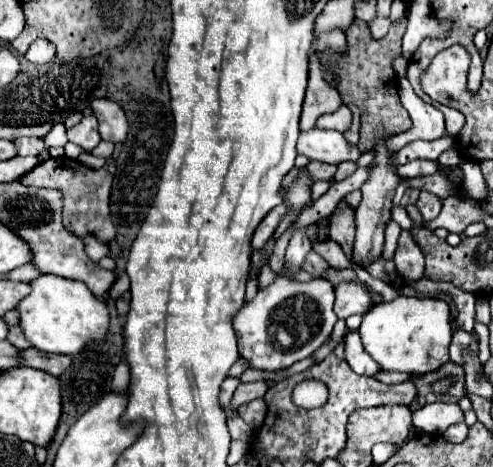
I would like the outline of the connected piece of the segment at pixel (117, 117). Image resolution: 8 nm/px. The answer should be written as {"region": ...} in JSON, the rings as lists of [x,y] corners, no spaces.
{"region":[[[95,99],[91,107],[99,121],[101,139],[111,141],[111,143],[123,143],[129,131],[123,109],[115,101],[109,101],[109,99]]]}

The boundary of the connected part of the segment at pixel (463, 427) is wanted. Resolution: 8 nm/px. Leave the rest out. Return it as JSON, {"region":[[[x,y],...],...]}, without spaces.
{"region":[[[457,423],[457,425],[451,425],[451,427],[443,433],[443,437],[445,437],[447,441],[451,441],[451,443],[461,443],[461,441],[467,437],[467,431],[469,431],[467,423]]]}

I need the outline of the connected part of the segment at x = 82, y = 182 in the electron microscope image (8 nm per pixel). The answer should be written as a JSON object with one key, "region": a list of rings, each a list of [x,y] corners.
{"region":[[[59,157],[59,159],[47,159],[39,163],[33,171],[23,175],[19,179],[23,185],[33,185],[33,187],[43,187],[43,189],[57,189],[63,197],[63,225],[67,231],[71,231],[77,237],[85,235],[95,235],[99,241],[113,241],[117,235],[117,229],[111,225],[107,217],[109,209],[109,193],[111,193],[111,181],[113,177],[109,175],[107,169],[89,169],[81,165],[79,161]]]}

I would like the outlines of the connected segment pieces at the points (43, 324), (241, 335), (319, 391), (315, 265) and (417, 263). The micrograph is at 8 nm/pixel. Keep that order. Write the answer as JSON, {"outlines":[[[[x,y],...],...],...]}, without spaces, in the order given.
{"outlines":[[[[41,275],[29,283],[31,293],[19,303],[21,327],[33,347],[45,353],[75,355],[89,345],[103,345],[109,331],[109,307],[103,299],[89,293],[85,283],[55,275]]],[[[283,275],[275,277],[265,289],[243,303],[233,317],[233,329],[237,335],[239,355],[251,369],[279,371],[291,367],[295,361],[309,357],[331,335],[337,315],[333,313],[335,291],[329,281],[285,281]]],[[[305,379],[295,385],[293,389],[293,403],[301,409],[317,409],[321,407],[329,397],[329,389],[323,381]]],[[[311,251],[309,257],[303,261],[303,269],[305,269],[307,273],[311,273],[313,277],[321,277],[321,273],[323,273],[325,269],[329,269],[329,265],[327,265],[327,261],[325,261],[321,255],[317,255],[315,251]]],[[[401,231],[393,261],[397,273],[401,273],[407,281],[419,281],[423,277],[423,253],[417,249],[411,233]]]]}

